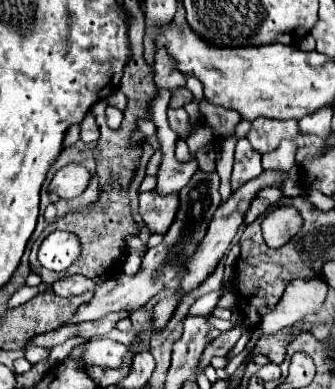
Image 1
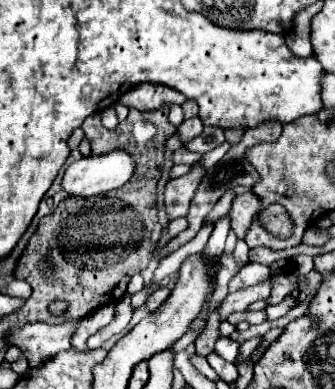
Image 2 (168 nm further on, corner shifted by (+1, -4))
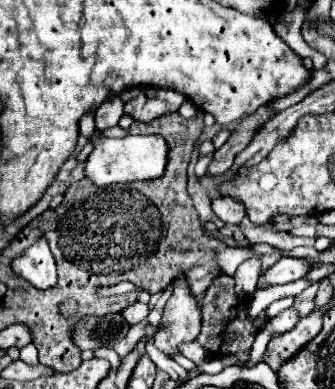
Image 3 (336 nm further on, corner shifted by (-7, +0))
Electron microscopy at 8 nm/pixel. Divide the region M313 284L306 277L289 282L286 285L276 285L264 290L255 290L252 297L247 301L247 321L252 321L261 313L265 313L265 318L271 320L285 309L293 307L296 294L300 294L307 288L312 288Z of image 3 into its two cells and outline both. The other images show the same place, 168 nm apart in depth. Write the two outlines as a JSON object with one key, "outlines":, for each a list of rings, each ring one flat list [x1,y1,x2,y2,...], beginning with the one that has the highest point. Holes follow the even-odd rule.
{"outlines":[[[303,277,299,278,299,280,289,282,289,284,286,285,276,285,264,290,255,290,252,297,247,301,249,305,249,308,247,308,247,321,252,321,258,318,261,313,265,313,266,308,268,308,272,302,290,296,294,297,305,289,312,288,312,286,312,282,306,279,306,277]],[[293,296,282,298,281,300,276,300,268,306,265,310,265,318,267,320,271,320,272,318,275,318,280,312,282,312,285,309,293,307,292,304,295,303,295,298]]]}

